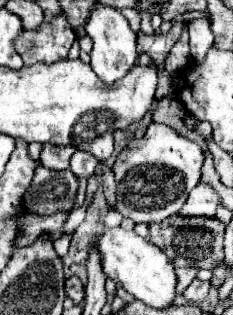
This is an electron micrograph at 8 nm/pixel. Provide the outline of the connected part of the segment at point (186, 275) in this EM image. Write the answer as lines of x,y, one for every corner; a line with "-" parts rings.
176,268
176,276
178,276
178,294
182,294
186,288
188,288
188,284
196,278
196,274
198,274
198,270
196,268

